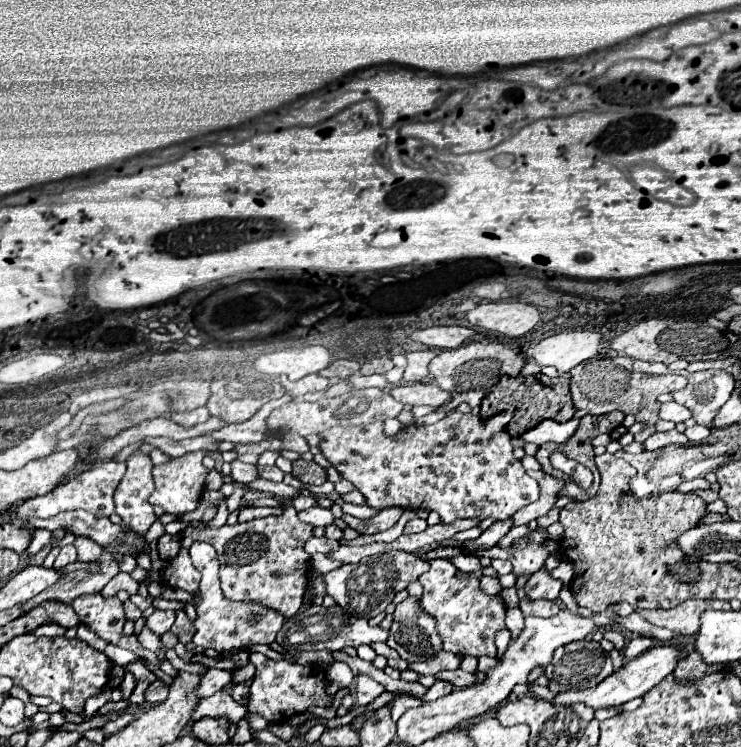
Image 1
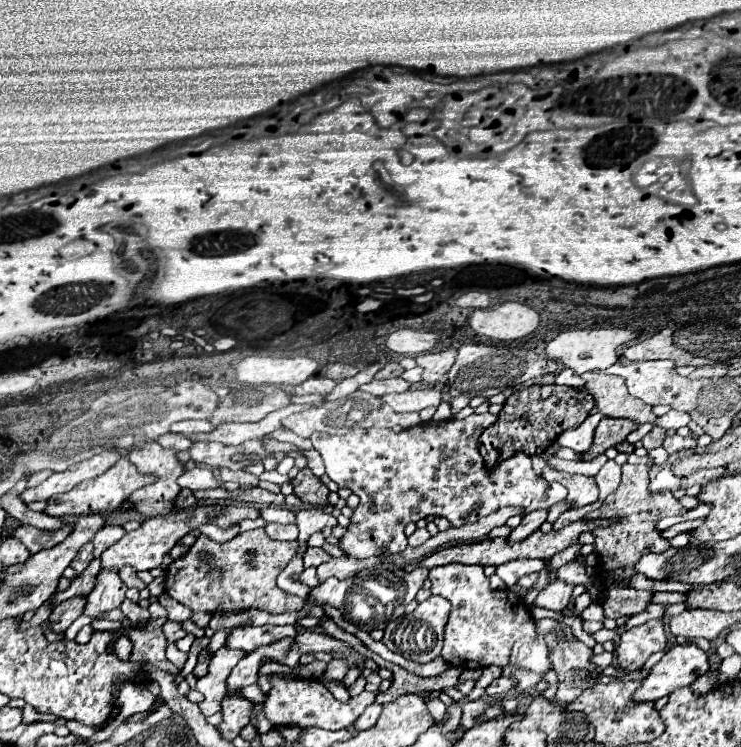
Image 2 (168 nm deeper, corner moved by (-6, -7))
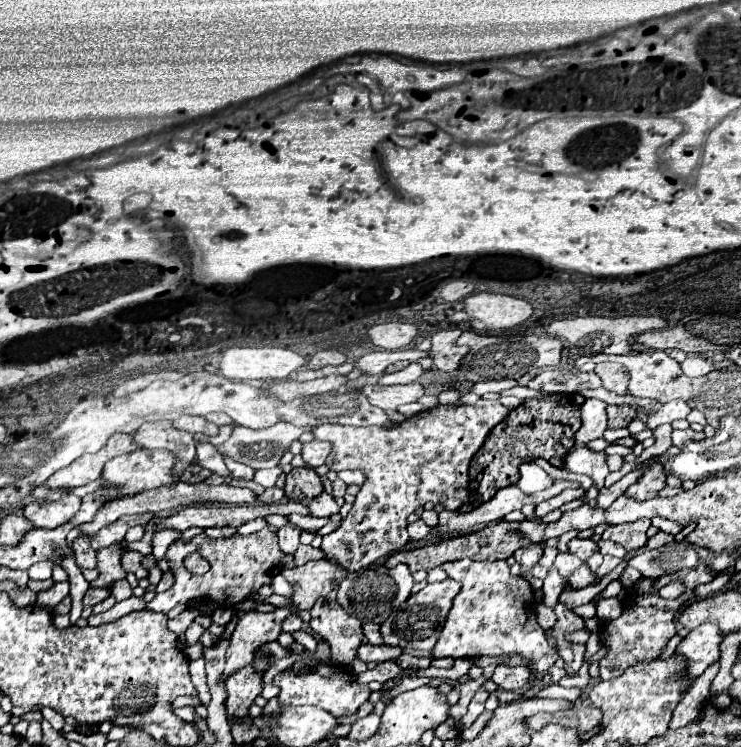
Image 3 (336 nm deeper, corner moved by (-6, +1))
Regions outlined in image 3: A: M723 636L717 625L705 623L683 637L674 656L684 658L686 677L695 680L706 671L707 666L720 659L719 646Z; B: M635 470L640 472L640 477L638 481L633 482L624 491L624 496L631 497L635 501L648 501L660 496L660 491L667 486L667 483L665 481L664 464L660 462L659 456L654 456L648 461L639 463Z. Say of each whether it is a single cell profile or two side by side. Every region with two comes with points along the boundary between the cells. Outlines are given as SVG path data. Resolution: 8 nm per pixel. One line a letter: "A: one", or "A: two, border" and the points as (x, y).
A: one
B: one

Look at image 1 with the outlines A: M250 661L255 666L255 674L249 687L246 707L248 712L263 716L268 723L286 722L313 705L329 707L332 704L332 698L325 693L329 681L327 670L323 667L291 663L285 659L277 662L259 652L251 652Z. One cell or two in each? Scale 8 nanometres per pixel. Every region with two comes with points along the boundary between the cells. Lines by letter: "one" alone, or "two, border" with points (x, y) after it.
A: one

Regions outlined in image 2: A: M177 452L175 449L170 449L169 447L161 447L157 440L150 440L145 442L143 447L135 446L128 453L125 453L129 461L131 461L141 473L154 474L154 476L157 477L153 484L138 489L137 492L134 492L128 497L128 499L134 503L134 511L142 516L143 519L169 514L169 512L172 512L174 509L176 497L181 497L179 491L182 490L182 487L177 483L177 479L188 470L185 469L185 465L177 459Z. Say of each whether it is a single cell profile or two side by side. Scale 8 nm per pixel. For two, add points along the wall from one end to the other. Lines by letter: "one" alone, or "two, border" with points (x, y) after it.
A: one

